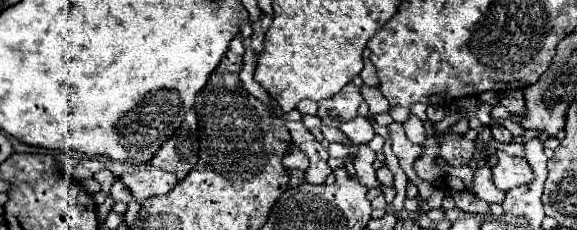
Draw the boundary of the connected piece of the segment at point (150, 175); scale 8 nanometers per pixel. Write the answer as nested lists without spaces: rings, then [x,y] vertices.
[[[151,163],[139,165],[131,173],[123,173],[121,181],[137,201],[167,195],[177,185],[177,179],[171,173],[163,173],[163,169],[157,169]]]

